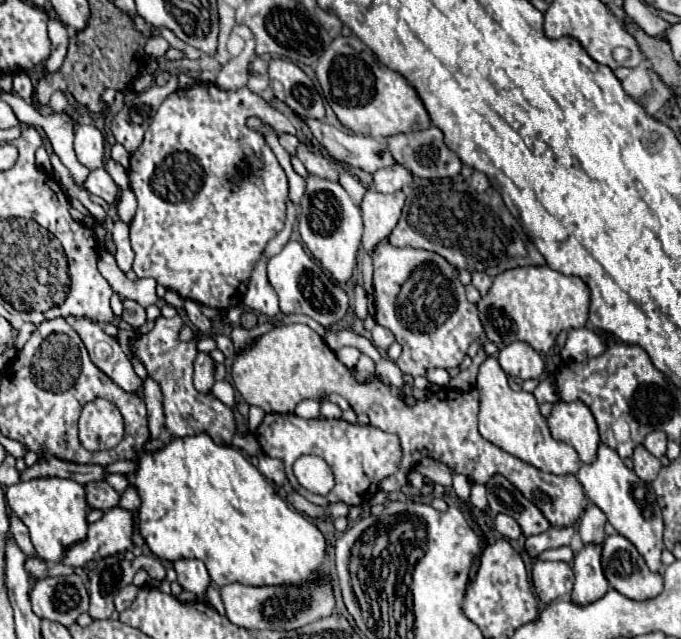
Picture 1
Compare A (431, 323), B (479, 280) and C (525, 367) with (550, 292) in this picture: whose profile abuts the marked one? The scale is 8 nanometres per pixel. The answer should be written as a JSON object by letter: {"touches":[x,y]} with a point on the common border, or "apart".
{"A":{"touches":[479,318]},"B":{"touches":[489,288]},"C":{"touches":[527,343]}}

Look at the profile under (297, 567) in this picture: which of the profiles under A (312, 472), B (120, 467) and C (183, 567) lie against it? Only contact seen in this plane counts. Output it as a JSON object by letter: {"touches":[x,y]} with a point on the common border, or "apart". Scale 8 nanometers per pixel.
{"A":"apart","B":{"touches":[135,468]},"C":{"touches":[201,561]}}

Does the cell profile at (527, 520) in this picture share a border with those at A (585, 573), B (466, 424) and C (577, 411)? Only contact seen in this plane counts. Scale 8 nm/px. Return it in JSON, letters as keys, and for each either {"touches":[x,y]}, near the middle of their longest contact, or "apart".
{"A":"apart","B":{"touches":[521,493]},"C":"apart"}

